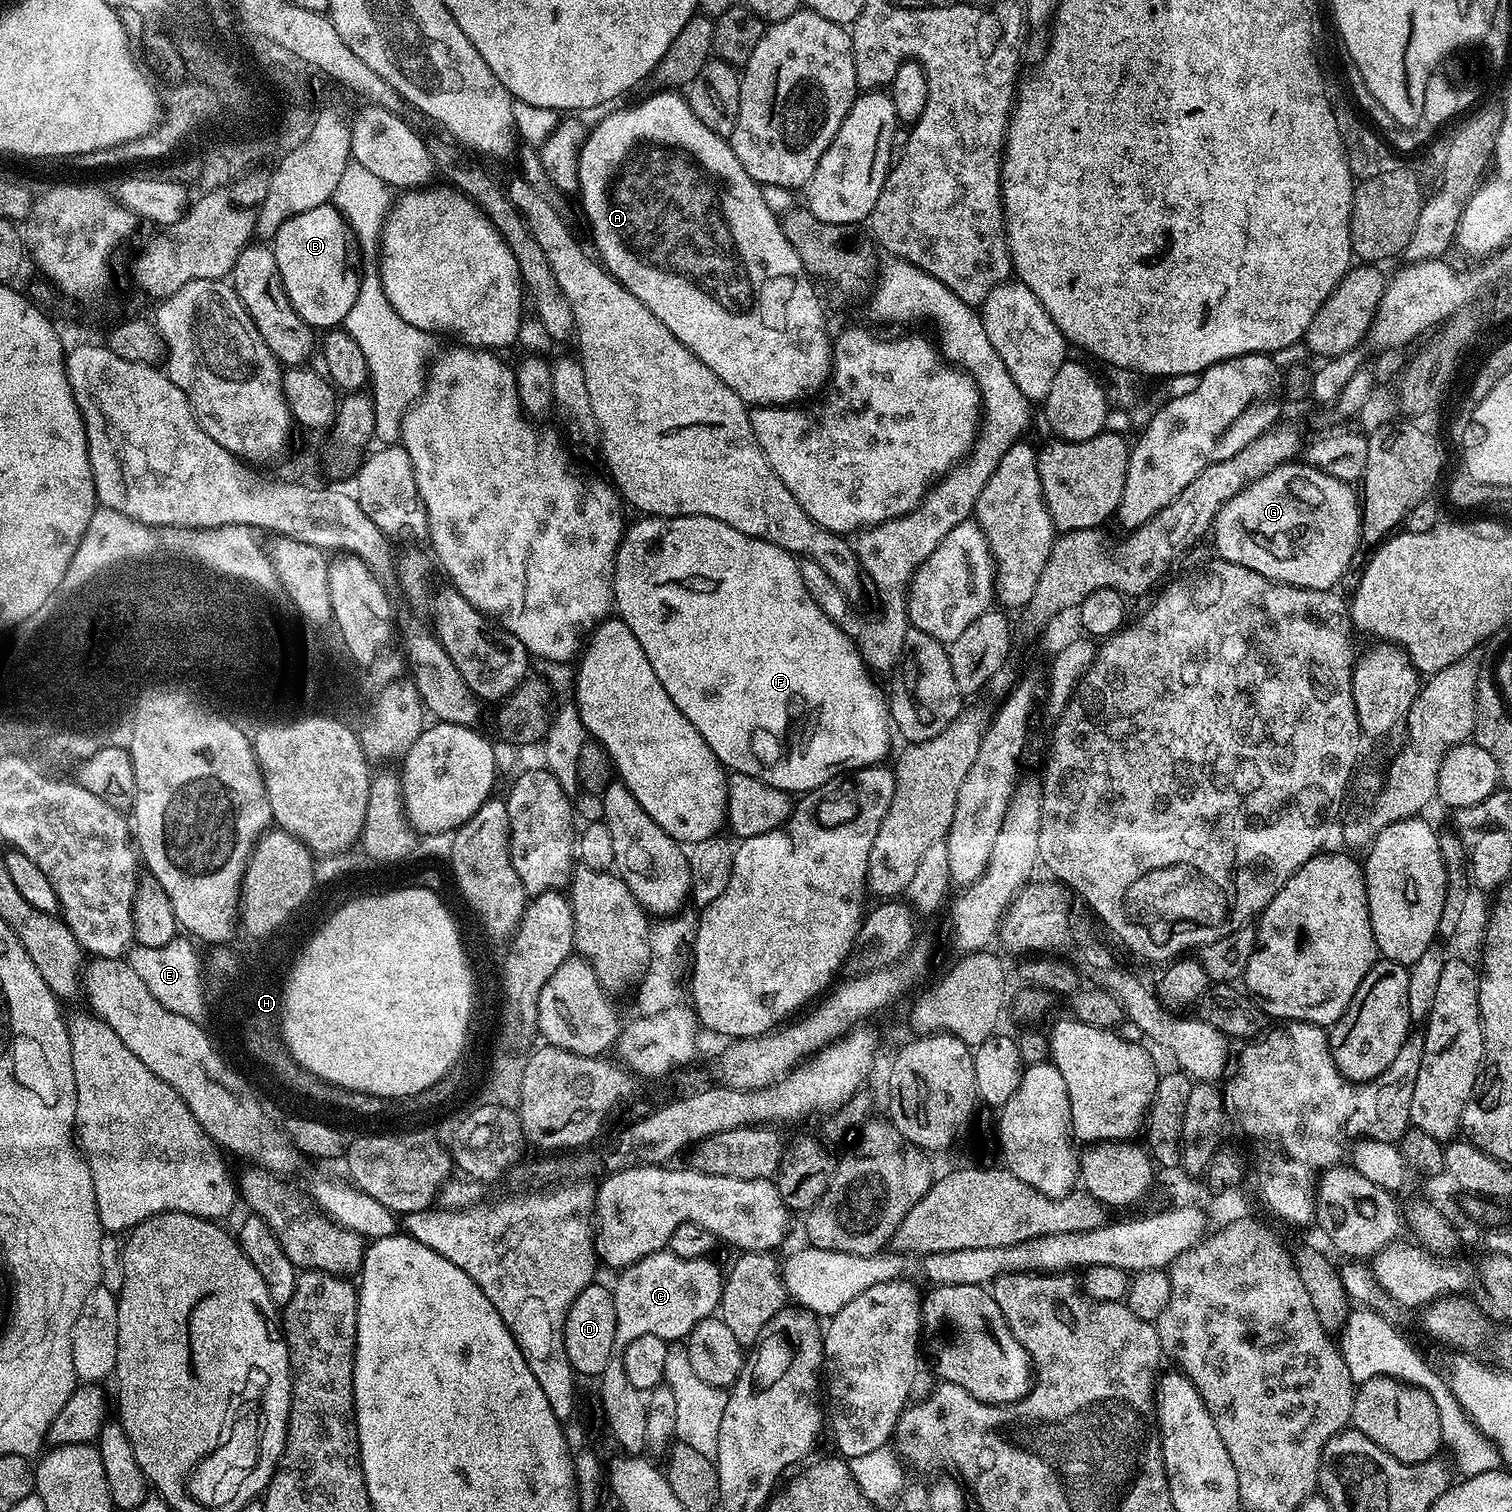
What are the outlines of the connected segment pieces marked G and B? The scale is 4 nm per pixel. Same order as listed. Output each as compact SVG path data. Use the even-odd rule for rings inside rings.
M1289 462L1278 466L1274 470L1270 470L1270 474L1258 478L1258 482L1246 486L1246 490L1242 490L1230 502L1226 502L1226 506L1222 506L1222 510L1216 516L1214 525L1217 557L1231 564L1246 566L1246 570L1254 570L1258 574L1262 574L1266 579L1274 580L1278 584L1289 584L1290 586L1309 588L1310 590L1335 589L1337 587L1336 583L1347 574L1348 567L1351 566L1352 559L1356 556L1356 547L1361 547L1362 544L1360 538L1360 504L1358 503L1357 493L1355 496L1352 491L1354 491L1353 485L1343 484L1338 478L1330 478L1325 472L1320 472L1302 462Z
M329 202L322 206L314 206L314 210L306 210L306 214L294 214L271 237L270 247L278 262L278 274L282 278L282 286L290 298L290 306L314 330L336 330L343 325L346 314L350 314L350 306L354 306L354 298L358 298L360 289L360 272L352 261L354 248L350 243L350 229L344 221L344 215L335 204Z

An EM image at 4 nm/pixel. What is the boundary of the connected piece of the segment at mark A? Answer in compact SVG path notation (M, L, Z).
M660 90L653 96L648 96L645 100L640 100L637 104L632 104L629 108L620 108L617 112L612 112L609 116L604 116L596 125L591 125L590 131L584 140L584 144L579 150L577 158L578 168L578 197L580 204L584 207L584 216L588 219L588 228L592 231L592 244L596 247L595 255L599 263L603 265L605 271L613 276L623 288L682 346L686 346L703 364L710 366L730 390L734 390L749 406L792 406L797 403L807 392L819 393L827 385L832 375L832 346L833 341L828 340L828 324L824 321L824 308L820 305L820 300L816 297L817 285L813 277L808 275L808 271L802 266L802 258L794 254L794 246L784 233L784 225L772 213L770 206L766 206L764 189L756 183L750 174L738 162L734 154L731 143L725 137L714 134L710 126L694 114L694 110L688 105L687 99L680 96L676 90Z

